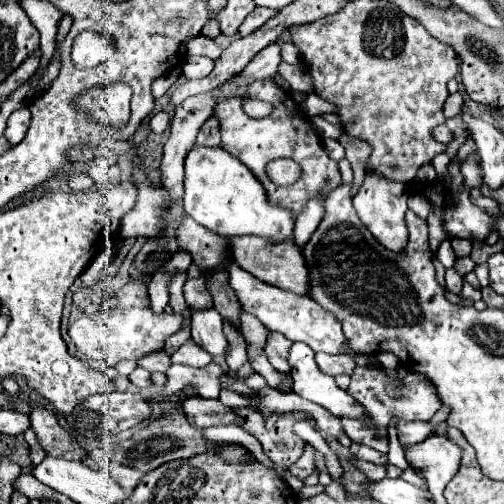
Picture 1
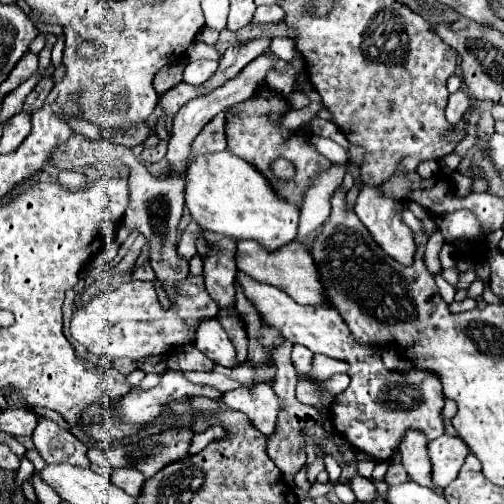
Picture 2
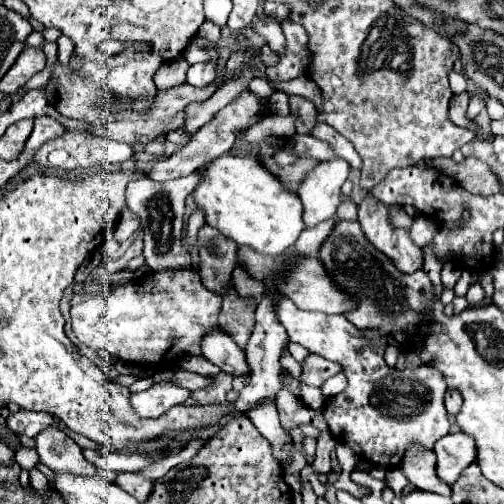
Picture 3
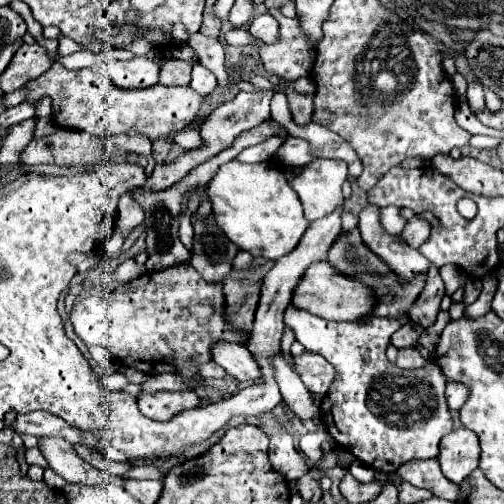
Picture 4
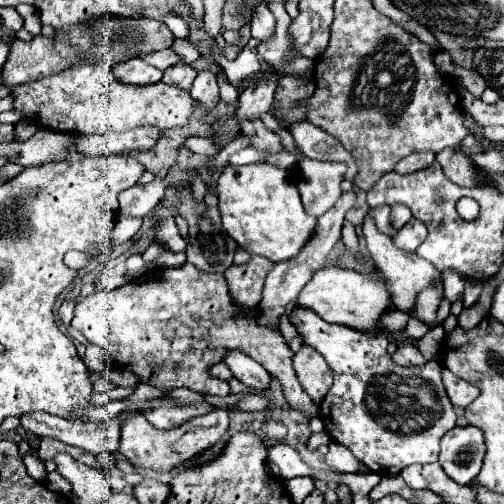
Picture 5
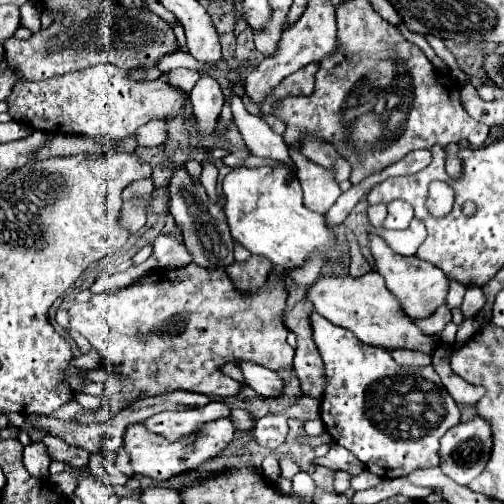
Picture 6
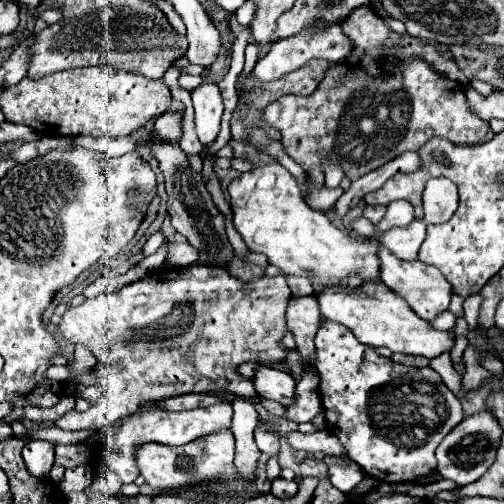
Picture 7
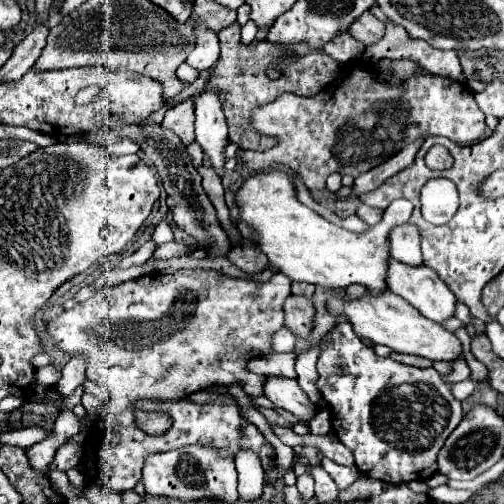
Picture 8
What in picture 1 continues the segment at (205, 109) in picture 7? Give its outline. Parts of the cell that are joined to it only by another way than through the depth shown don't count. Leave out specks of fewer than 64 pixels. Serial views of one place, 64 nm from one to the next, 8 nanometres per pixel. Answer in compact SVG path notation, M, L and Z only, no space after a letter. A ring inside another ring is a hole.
M190 56L182 68L182 74L188 78L188 80L198 80L198 78L204 78L208 76L208 72L212 72L214 68L214 60L210 58L204 58L204 56Z

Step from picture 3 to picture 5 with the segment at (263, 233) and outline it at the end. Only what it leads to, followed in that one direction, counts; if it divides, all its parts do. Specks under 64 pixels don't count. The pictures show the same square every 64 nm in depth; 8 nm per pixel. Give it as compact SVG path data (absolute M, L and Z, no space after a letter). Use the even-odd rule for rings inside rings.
M270 164L226 166L218 186L218 208L230 238L250 254L264 256L272 262L292 260L316 232L316 216L306 214L296 182L288 170Z

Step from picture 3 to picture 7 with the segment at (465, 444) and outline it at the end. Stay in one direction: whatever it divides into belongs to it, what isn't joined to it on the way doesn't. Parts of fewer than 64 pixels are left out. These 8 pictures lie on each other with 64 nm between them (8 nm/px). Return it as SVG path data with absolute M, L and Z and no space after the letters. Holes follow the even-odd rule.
M480 410L472 416L466 416L440 444L436 450L438 458L438 472L444 478L450 478L458 482L460 486L466 486L470 482L476 482L496 460L496 448L500 448L500 424L498 420L488 412Z

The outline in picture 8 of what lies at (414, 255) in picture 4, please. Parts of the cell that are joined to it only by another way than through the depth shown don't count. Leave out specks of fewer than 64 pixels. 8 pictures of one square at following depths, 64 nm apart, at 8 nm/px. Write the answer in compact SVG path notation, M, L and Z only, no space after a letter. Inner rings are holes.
M392 260L388 268L388 288L428 320L444 322L456 312L456 296L428 266L412 268Z

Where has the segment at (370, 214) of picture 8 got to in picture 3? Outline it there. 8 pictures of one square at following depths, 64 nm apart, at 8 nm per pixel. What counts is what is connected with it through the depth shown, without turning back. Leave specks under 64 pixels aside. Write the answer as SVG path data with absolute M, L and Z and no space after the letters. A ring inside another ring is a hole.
M390 206L390 224L400 226L400 228L408 228L412 224L412 218L404 212L404 208Z

